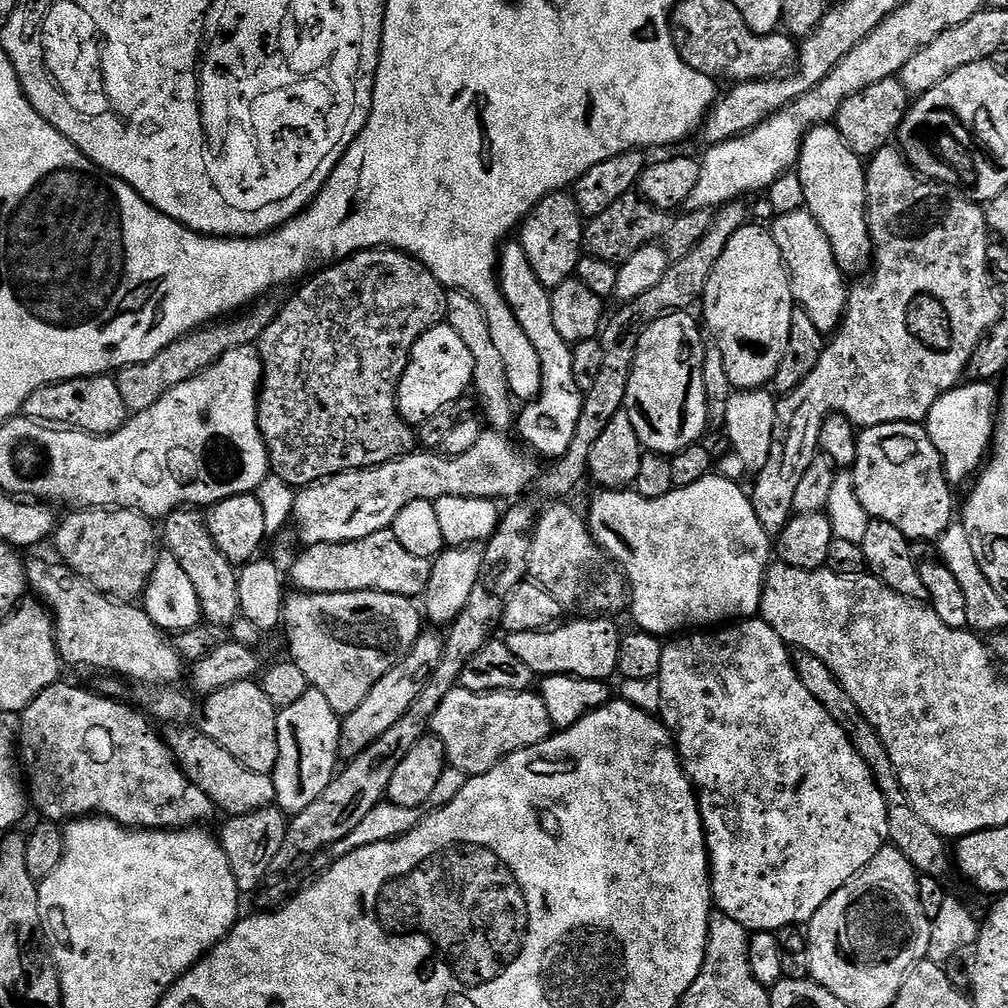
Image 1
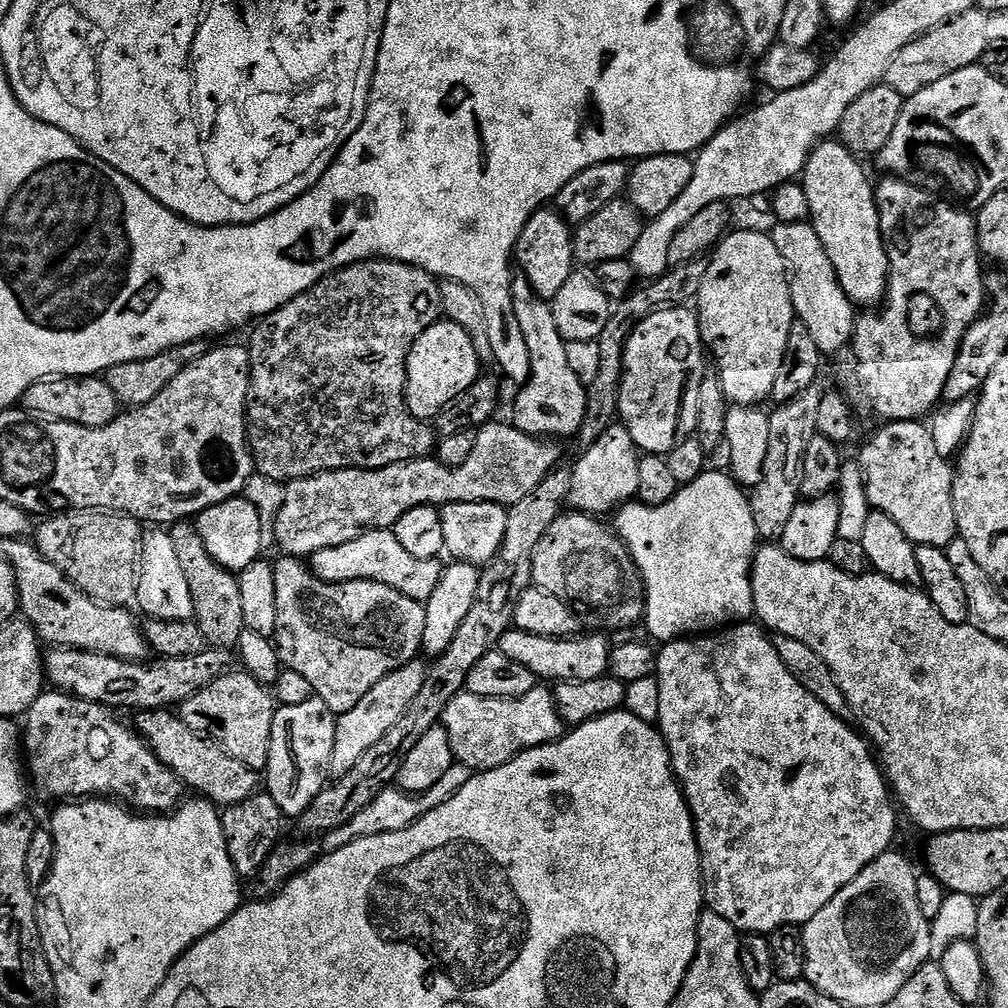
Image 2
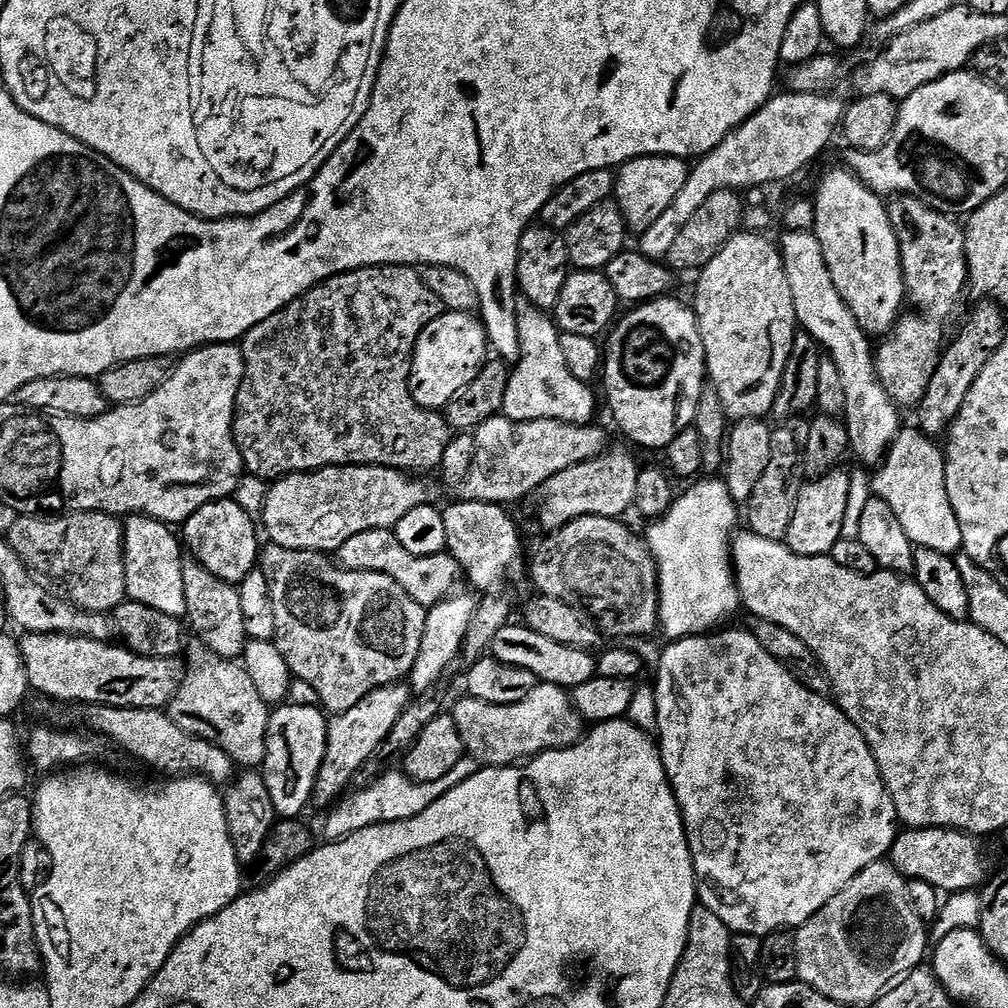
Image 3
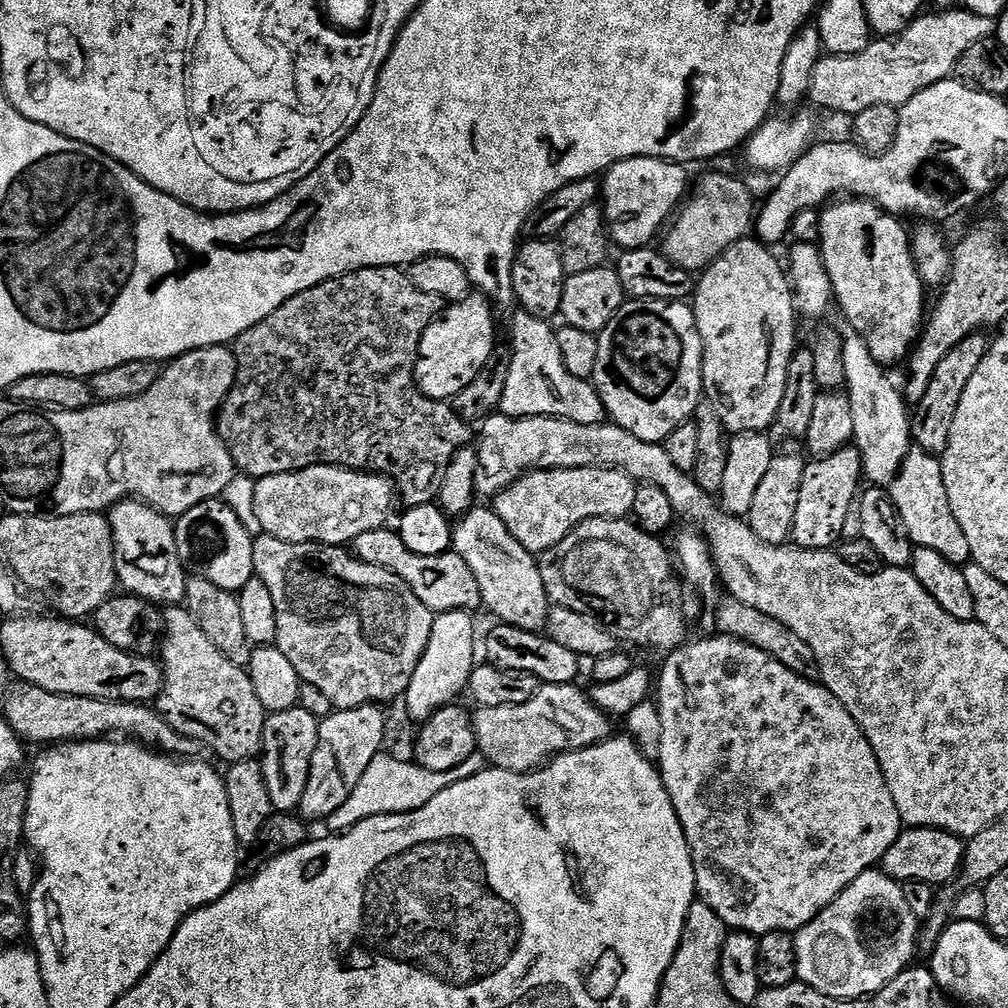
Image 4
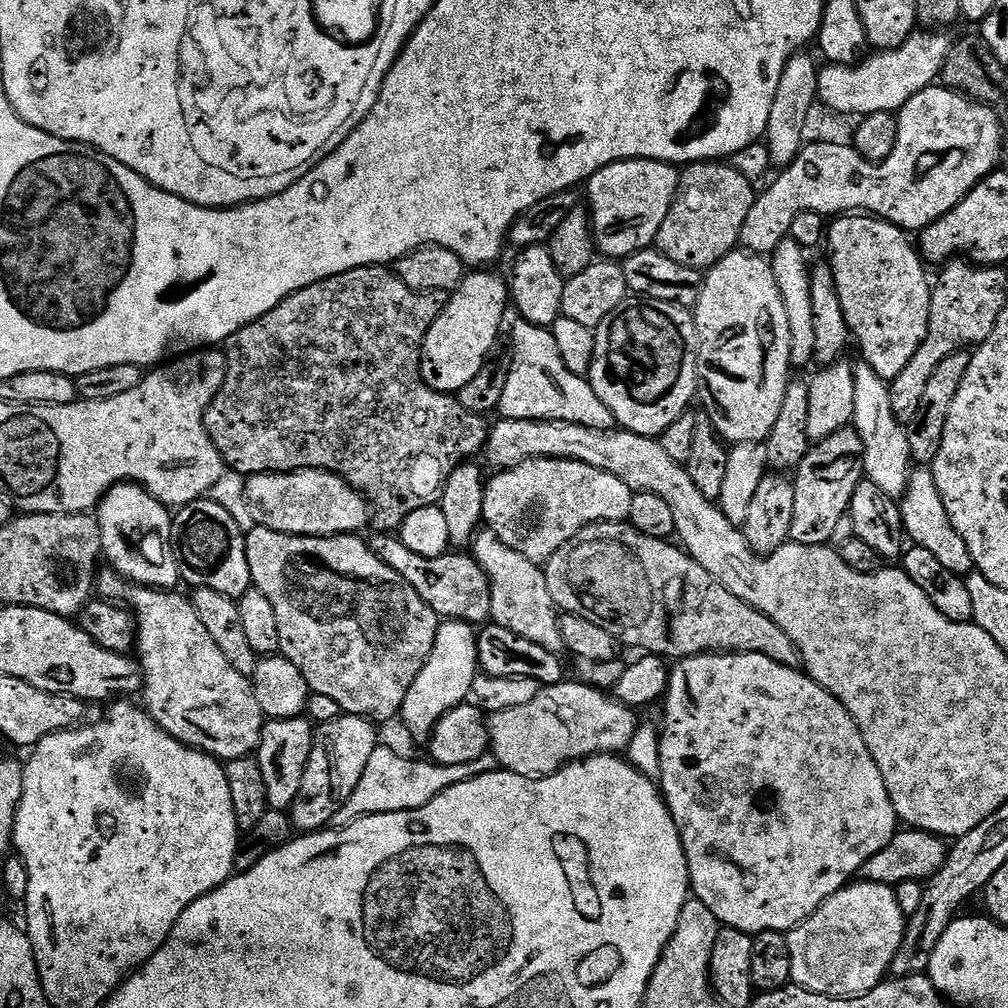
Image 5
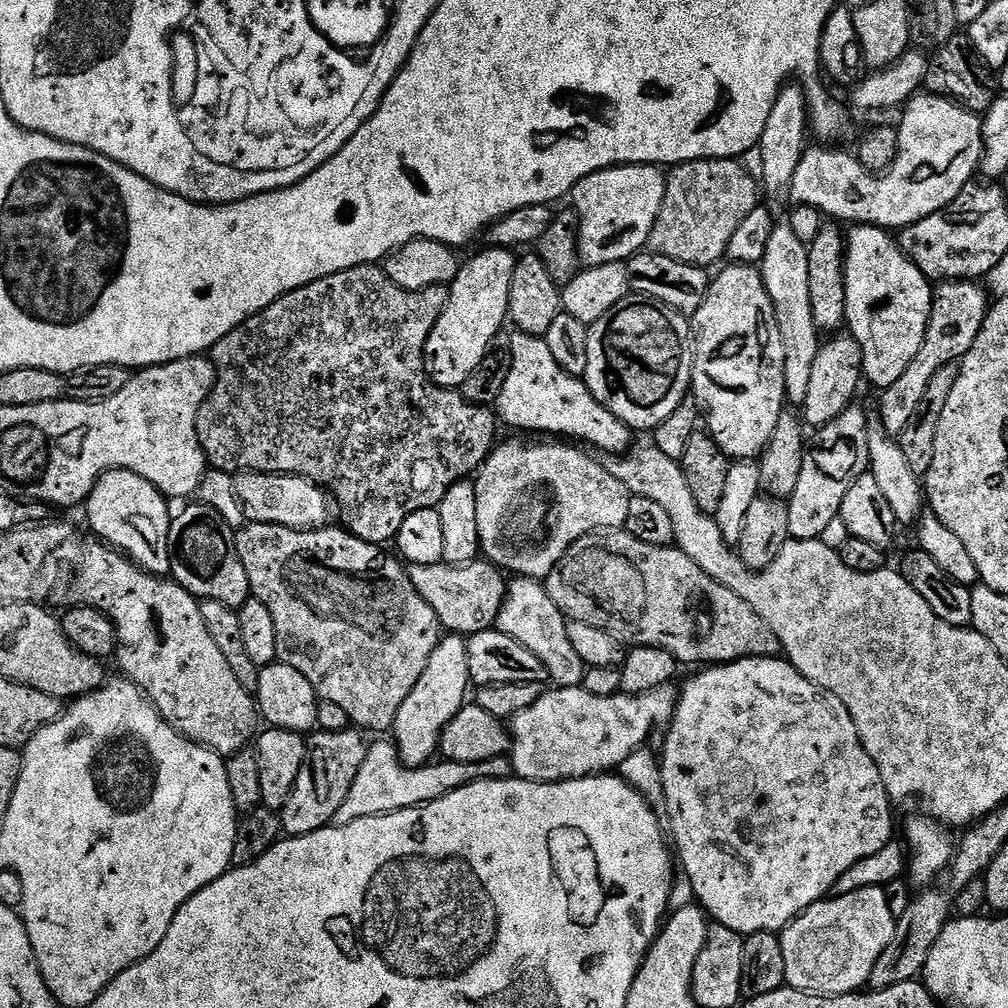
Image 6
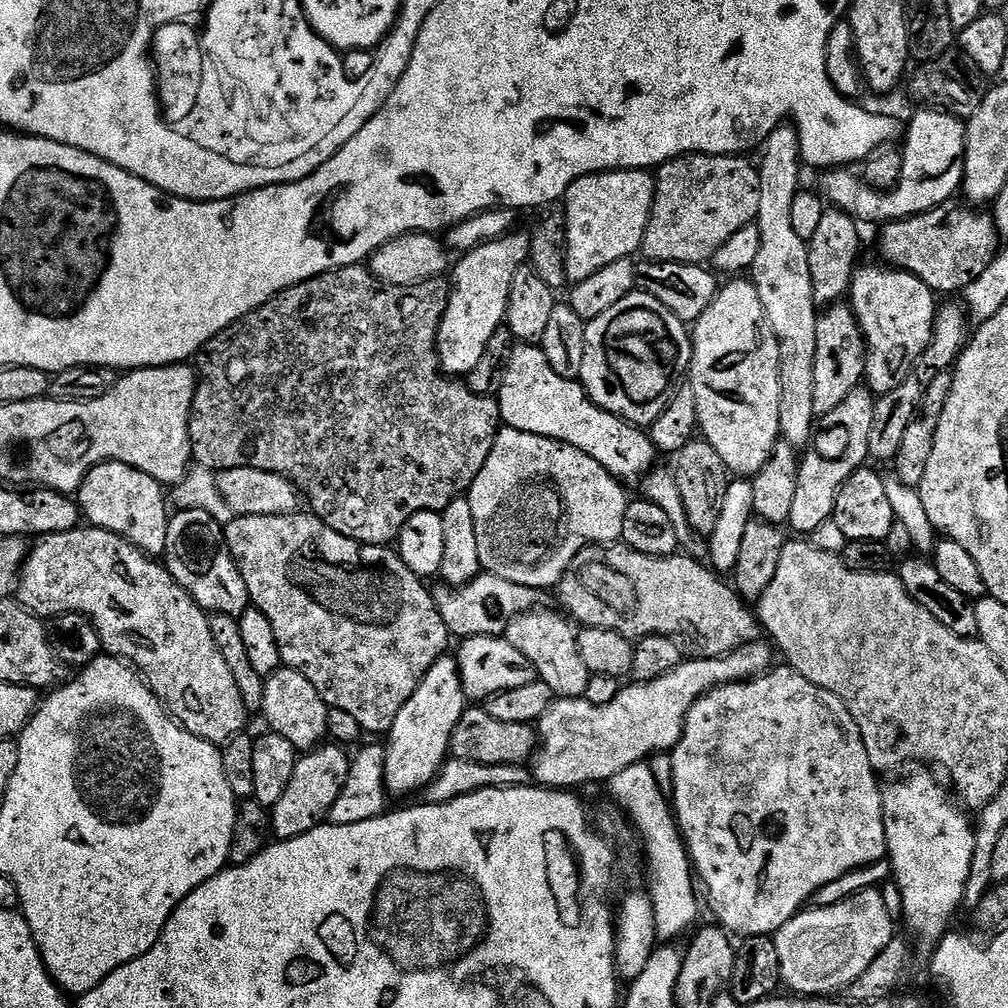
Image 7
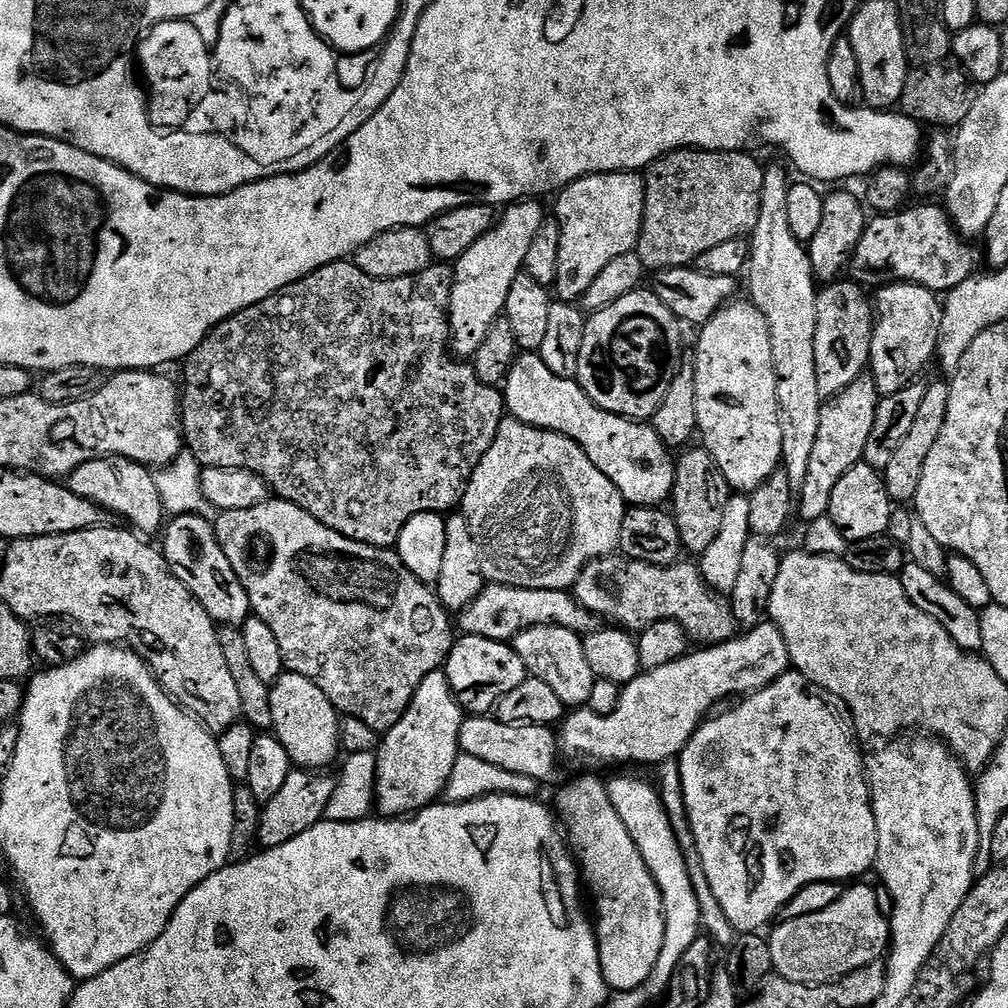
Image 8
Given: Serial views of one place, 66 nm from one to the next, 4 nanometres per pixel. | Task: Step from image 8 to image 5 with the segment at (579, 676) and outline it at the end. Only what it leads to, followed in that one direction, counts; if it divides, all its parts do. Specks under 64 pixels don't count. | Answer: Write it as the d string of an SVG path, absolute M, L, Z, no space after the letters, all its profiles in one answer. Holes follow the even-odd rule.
M487 530L477 531L470 545L470 552L480 563L492 584L491 623L502 626L538 646L546 646L546 650L557 654L563 653L565 646L562 642L560 616L550 598L543 567L530 562L528 558L522 558L522 554L507 548L493 532Z

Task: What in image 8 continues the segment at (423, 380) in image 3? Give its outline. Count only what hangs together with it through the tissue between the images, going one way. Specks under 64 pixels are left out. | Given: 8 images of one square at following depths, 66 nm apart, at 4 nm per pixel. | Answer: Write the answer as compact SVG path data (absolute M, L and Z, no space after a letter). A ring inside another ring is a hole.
M525 198L509 204L499 213L490 231L482 234L466 254L454 261L452 274L452 293L448 303L448 327L450 329L450 348L457 357L475 357L478 346L486 339L486 330L494 321L501 319L506 306L506 294L514 286L514 278L524 271L526 254L530 250L538 229L546 218L543 203Z

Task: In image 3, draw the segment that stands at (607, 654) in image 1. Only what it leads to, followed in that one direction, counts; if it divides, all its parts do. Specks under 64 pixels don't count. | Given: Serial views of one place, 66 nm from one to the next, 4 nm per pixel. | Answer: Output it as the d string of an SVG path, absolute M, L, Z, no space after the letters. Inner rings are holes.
M509 622L505 628L498 630L490 655L498 662L506 662L506 666L522 666L522 670L530 670L536 675L537 681L559 684L565 690L582 686L582 682L597 675L597 657L592 652L583 652L574 646L562 646L550 638L542 638L542 634L534 634L534 630L520 622Z

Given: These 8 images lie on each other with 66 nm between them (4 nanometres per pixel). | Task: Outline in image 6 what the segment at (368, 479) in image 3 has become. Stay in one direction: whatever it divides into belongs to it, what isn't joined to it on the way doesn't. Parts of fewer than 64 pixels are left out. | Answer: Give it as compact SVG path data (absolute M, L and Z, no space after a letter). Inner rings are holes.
M241 472L235 477L235 481L245 521L305 530L323 528L329 523L329 493L313 480L301 476L277 476L270 472Z

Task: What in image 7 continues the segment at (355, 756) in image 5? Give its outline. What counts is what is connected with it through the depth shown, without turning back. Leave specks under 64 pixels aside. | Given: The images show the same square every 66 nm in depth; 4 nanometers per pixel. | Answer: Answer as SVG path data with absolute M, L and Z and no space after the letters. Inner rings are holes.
M324 742L297 759L294 778L290 778L286 794L282 794L270 810L270 832L277 841L298 838L328 820L334 802L338 802L338 794L342 794L342 786L346 786L352 766L349 753L344 752L347 751L341 745Z

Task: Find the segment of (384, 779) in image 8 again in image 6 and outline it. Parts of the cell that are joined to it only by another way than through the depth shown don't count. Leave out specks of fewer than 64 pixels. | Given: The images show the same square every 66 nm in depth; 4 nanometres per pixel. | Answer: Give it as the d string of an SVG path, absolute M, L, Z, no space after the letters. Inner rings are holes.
M455 634L445 635L434 654L430 654L430 662L426 670L422 670L422 678L418 678L418 686L410 690L410 698L406 698L406 702L402 702L402 710L398 710L394 743L400 761L405 766L422 768L437 755L442 730L446 730L454 714L464 708L469 699L468 688L470 689L470 666L467 639Z

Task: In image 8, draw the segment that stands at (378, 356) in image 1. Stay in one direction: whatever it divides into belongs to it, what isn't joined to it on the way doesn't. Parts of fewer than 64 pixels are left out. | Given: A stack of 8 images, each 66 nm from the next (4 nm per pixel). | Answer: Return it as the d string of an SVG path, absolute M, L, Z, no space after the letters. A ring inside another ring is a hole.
M436 262L417 276L375 280L362 274L355 263L327 264L270 298L223 320L182 364L184 384L182 380L180 427L187 451L194 454L201 469L246 470L260 476L279 499L298 505L306 510L306 514L346 539L372 548L391 549L402 534L402 526L406 526L414 514L451 513L455 509L452 507L463 501L478 462L482 462L486 450L490 450L498 434L498 426L506 418L503 391L483 384L475 367L454 358L450 351L448 303L452 293L452 274L453 269L447 263Z

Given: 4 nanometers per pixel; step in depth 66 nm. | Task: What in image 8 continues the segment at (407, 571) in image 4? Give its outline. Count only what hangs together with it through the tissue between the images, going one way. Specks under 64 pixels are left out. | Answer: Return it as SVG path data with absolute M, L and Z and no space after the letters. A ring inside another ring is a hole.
M488 584L480 591L474 603L458 616L458 628L461 633L469 636L485 636L491 640L505 642L515 640L516 635L527 628L541 628L542 626L554 626L587 634L596 631L598 617L581 606L571 591L563 588L530 590L529 588L511 588L505 584Z

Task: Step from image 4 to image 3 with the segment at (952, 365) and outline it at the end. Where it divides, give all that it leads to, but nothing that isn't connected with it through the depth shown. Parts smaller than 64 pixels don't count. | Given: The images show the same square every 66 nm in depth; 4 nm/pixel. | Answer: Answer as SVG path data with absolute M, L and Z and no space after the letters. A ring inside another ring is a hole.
M981 299L980 304L972 312L972 317L960 328L956 337L951 337L950 343L941 353L940 362L934 370L934 378L926 388L926 394L918 405L920 412L919 431L933 438L940 438L952 427L952 422L962 410L962 402L966 402L966 394L970 394L970 386L982 374L982 366L990 362L990 358L998 350L1000 343L1006 339L1004 332L1005 309L994 300Z

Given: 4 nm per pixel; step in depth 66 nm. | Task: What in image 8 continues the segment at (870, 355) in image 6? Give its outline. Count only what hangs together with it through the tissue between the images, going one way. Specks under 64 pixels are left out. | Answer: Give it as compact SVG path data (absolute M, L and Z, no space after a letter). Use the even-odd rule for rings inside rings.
M885 284L874 296L874 323L872 325L872 359L870 361L870 375L876 383L876 388L882 394L897 392L906 385L913 383L916 376L928 363L933 363L938 338L940 337L941 301L937 293L928 292L917 284Z

